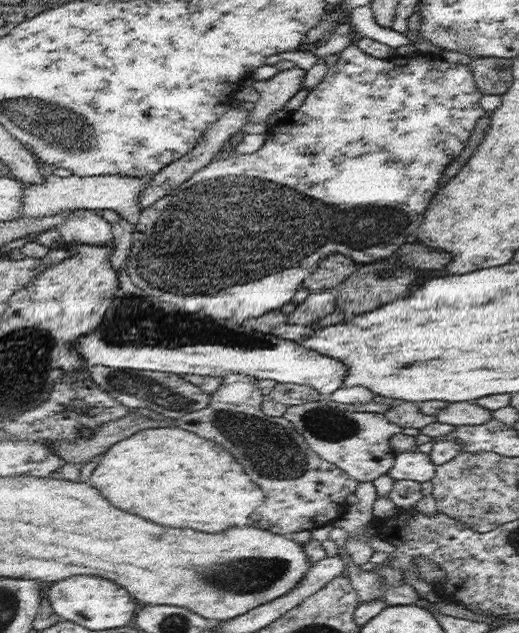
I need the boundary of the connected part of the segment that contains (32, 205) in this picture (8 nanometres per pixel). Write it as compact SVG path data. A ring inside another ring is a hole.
M49 175L44 184L25 185L24 198L18 218L44 218L56 216L59 212L71 212L90 209L95 212L110 209L120 217L135 225L141 215L140 195L147 187L150 177L131 177L120 175L102 175L91 177L58 177Z

